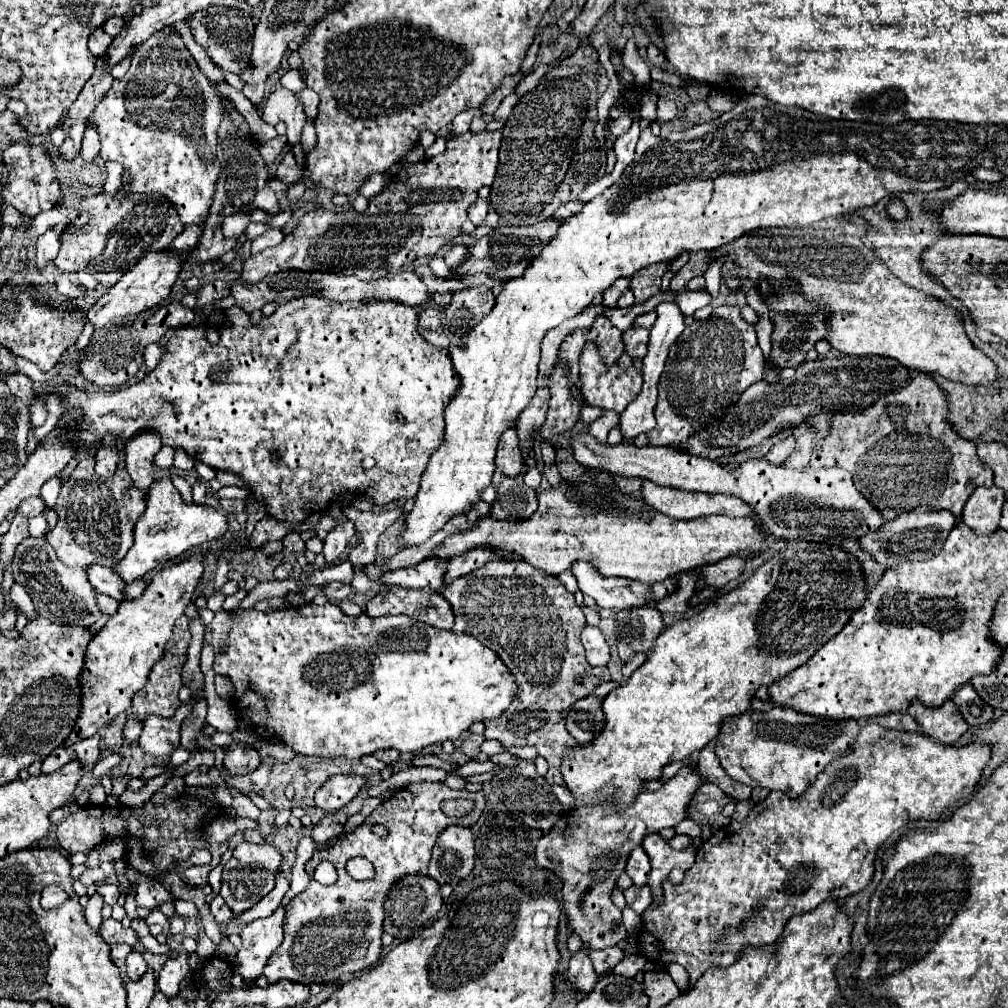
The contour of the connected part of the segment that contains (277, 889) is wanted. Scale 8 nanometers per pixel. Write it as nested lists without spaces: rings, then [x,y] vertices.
[[[280,869],[278,871],[278,875],[276,875],[276,885],[274,885],[274,889],[258,903],[258,905],[254,905],[252,909],[248,909],[244,915],[240,915],[238,919],[232,919],[232,923],[250,923],[250,921],[254,921],[254,919],[260,919],[260,917],[268,917],[278,905],[280,905],[280,901],[282,901],[282,897],[286,895],[286,891],[290,889],[290,881],[284,877],[284,871]]]

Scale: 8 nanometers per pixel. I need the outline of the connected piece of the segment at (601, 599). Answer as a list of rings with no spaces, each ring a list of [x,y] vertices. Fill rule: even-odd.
[[[576,561],[576,563],[572,563],[570,571],[572,571],[572,575],[576,577],[578,589],[580,589],[584,595],[592,597],[600,607],[604,607],[604,609],[614,609],[614,611],[620,611],[620,609],[626,609],[626,607],[638,607],[638,605],[644,605],[644,603],[650,601],[650,599],[660,601],[662,597],[670,595],[670,593],[678,587],[678,579],[676,579],[676,577],[666,579],[666,581],[660,581],[660,583],[640,583],[640,581],[632,581],[632,579],[604,577],[604,575],[600,575],[600,571],[596,571],[596,567],[592,567],[592,563],[588,563],[588,561]]]

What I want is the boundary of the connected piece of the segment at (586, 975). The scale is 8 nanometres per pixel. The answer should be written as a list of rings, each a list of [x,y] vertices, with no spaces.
[[[582,945],[582,949],[572,955],[570,967],[568,967],[568,979],[580,993],[590,993],[594,983],[598,981],[598,975],[594,971],[594,965],[588,953],[590,953],[590,947]]]

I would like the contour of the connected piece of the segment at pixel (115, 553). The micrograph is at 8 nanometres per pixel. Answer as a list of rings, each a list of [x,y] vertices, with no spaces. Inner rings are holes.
[[[80,451],[78,467],[70,479],[62,485],[58,501],[54,505],[58,513],[56,527],[46,535],[60,561],[70,567],[86,567],[88,563],[100,563],[112,567],[116,559],[122,559],[132,545],[132,525],[144,513],[144,491],[132,487],[132,479],[126,469],[116,469],[108,479],[96,477],[94,455]]]

